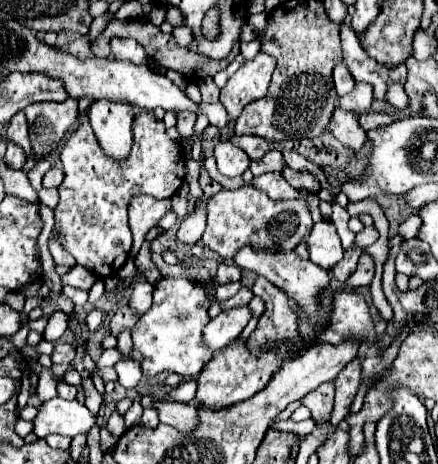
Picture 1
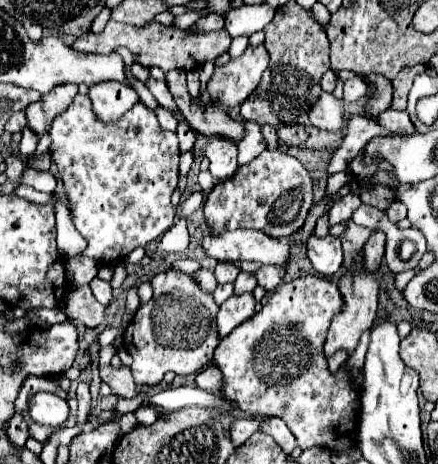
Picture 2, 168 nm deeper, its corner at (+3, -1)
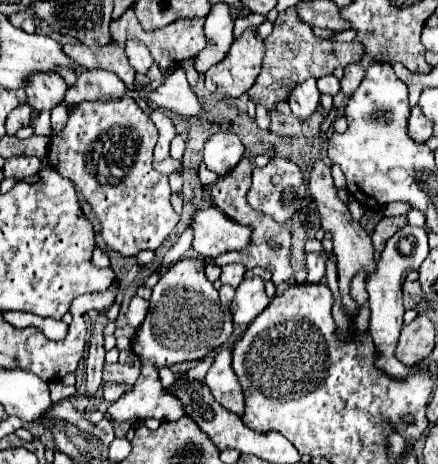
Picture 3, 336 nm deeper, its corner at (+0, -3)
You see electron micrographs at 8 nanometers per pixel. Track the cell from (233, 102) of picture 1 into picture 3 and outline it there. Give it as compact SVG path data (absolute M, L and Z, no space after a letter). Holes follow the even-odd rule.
M246 31L232 43L228 57L206 71L206 89L226 97L244 95L262 71L264 41L256 31Z

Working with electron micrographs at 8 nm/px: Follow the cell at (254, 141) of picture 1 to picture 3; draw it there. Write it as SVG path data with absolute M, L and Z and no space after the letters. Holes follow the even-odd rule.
M180 65L164 79L162 85L148 93L150 103L164 111L172 111L184 117L198 117L204 109L186 81L186 73Z

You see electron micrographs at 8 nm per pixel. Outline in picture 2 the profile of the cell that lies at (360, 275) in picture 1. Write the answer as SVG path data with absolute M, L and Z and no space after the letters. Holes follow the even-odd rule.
M373 231L363 247L363 267L375 273L383 261L383 253L385 253L385 233Z

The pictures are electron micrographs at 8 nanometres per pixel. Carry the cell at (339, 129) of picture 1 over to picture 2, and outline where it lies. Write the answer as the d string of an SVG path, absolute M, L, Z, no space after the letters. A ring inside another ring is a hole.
M321 91L321 97L313 109L309 109L309 121L327 131L339 131L345 125L343 119L343 101L335 99L331 93Z

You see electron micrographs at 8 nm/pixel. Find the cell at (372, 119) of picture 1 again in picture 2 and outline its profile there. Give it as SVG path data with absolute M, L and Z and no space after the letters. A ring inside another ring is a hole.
M389 109L385 113L379 115L377 123L393 133L403 133L403 135L409 135L409 133L415 133L415 127L411 125L411 119L409 119L409 113L407 111L397 111L397 109Z

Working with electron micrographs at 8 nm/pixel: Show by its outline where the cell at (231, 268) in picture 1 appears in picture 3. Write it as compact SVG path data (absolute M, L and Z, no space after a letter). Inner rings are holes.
M232 263L232 265L226 265L222 267L222 275L220 275L220 281L224 285L232 285L232 287L238 287L242 283L242 277L244 277L246 269L240 267L238 263Z

